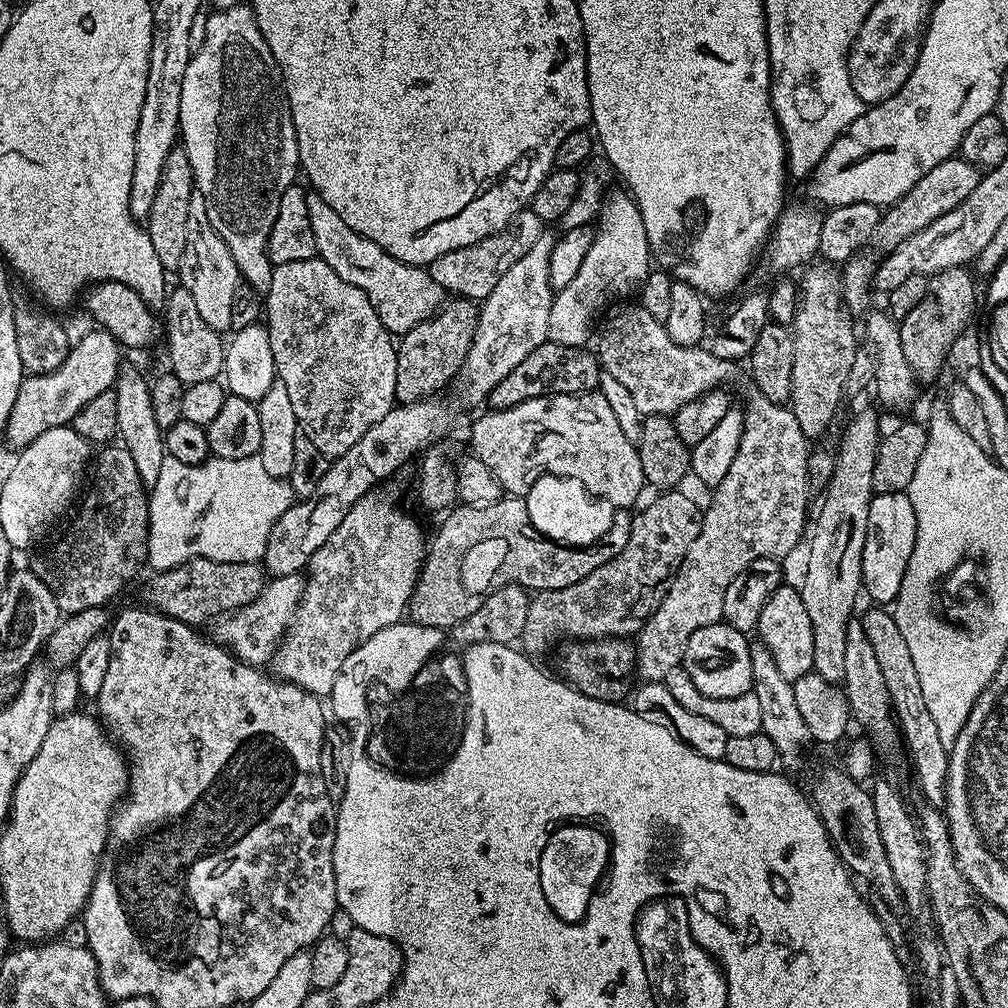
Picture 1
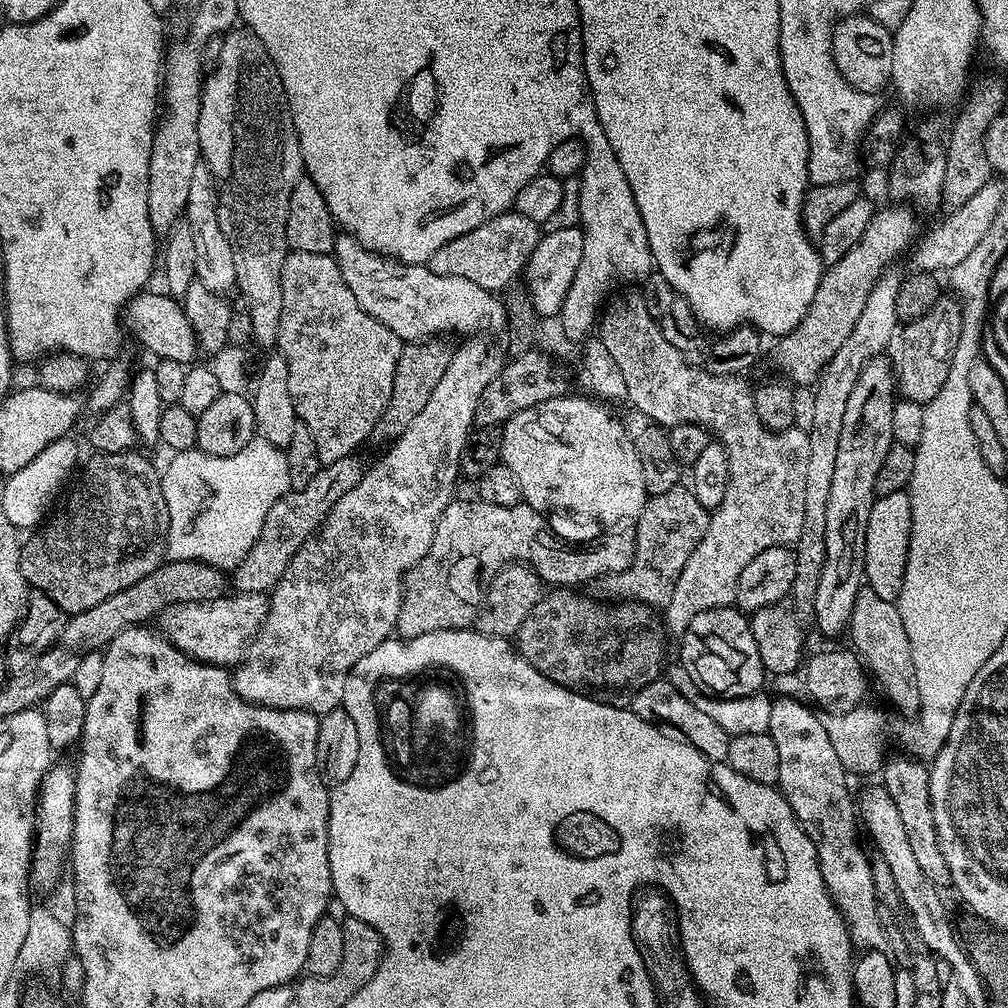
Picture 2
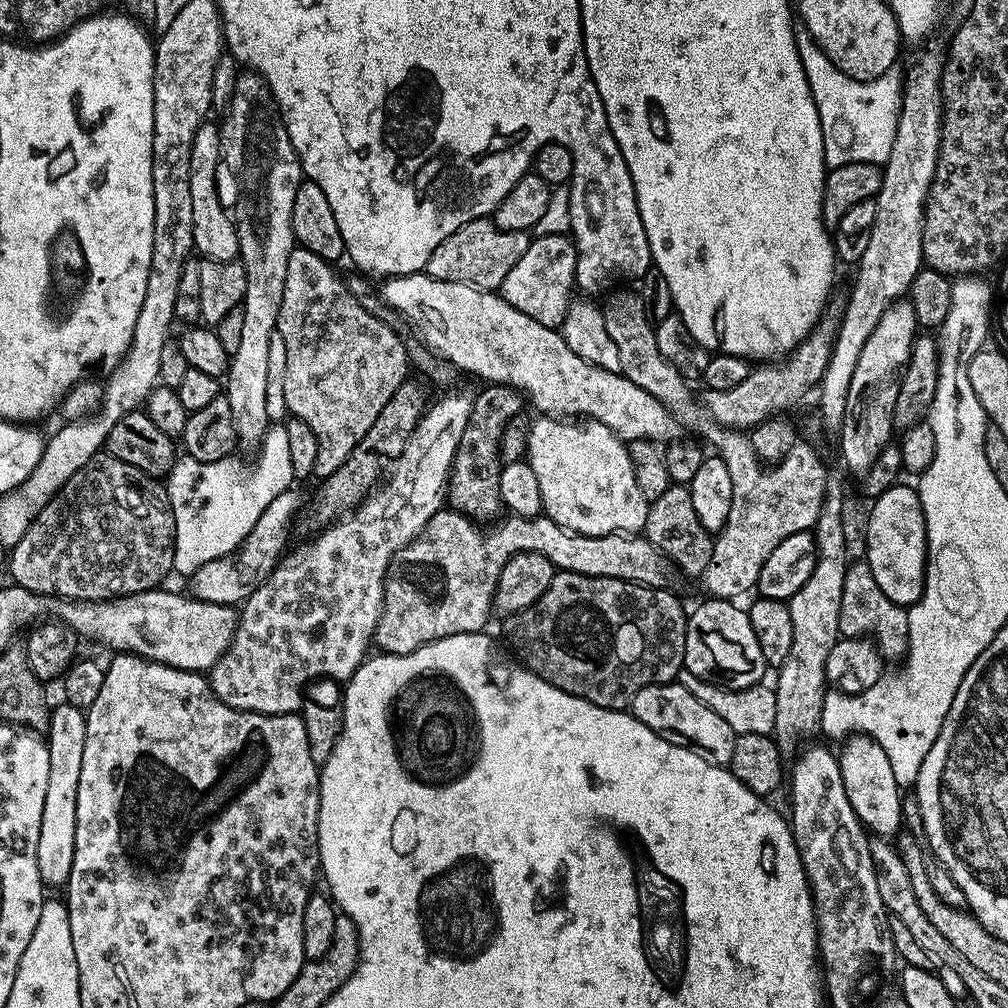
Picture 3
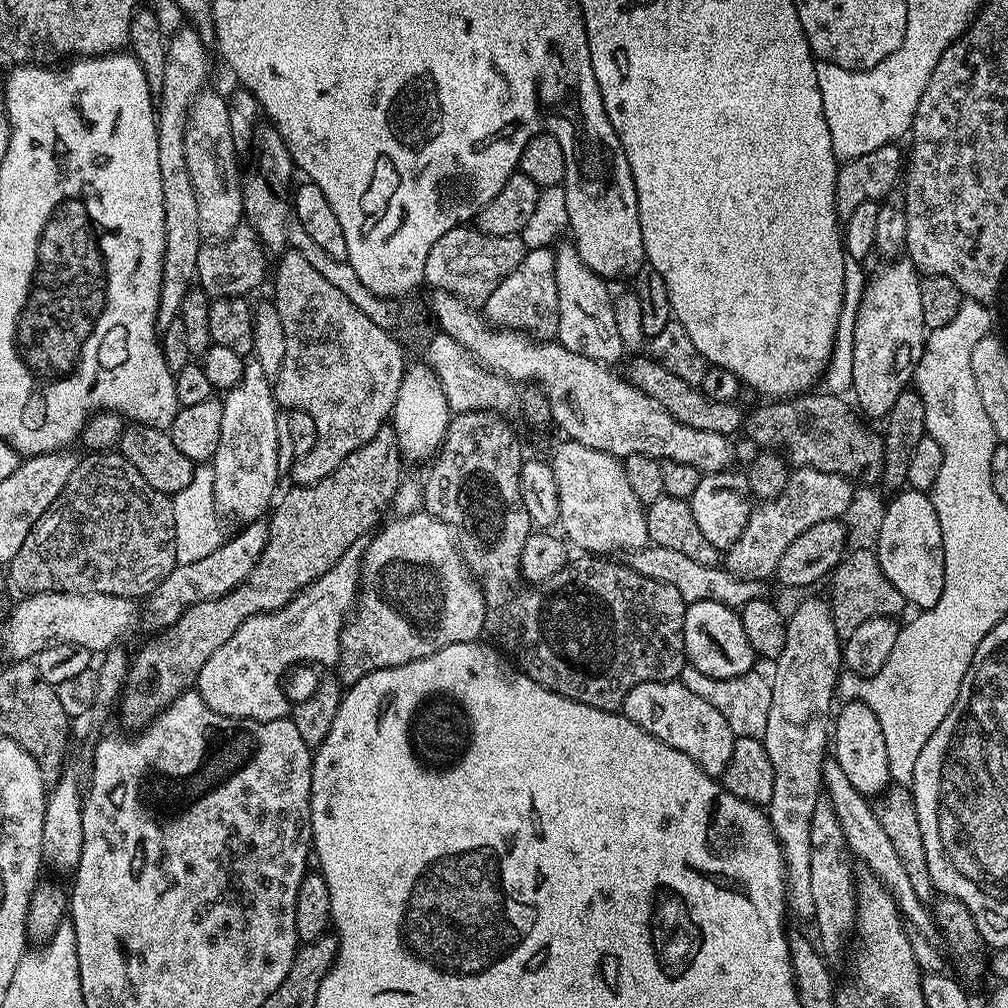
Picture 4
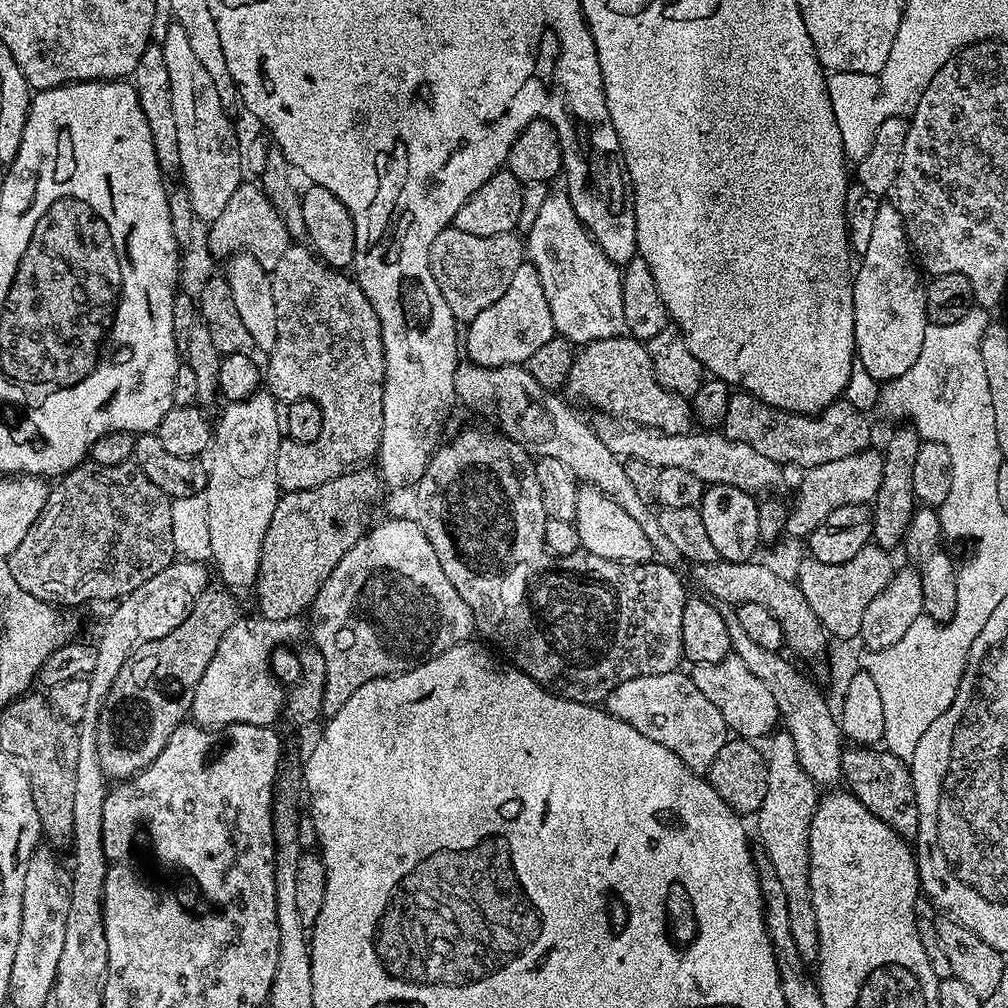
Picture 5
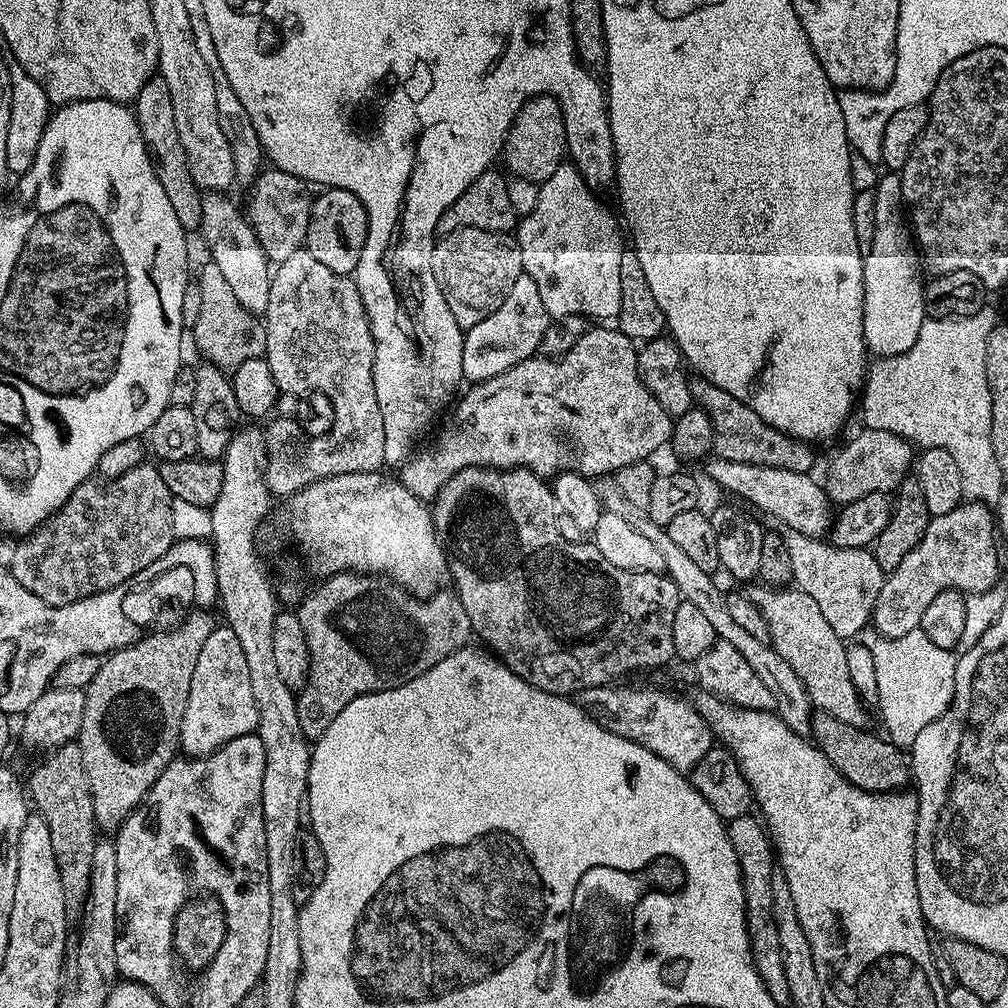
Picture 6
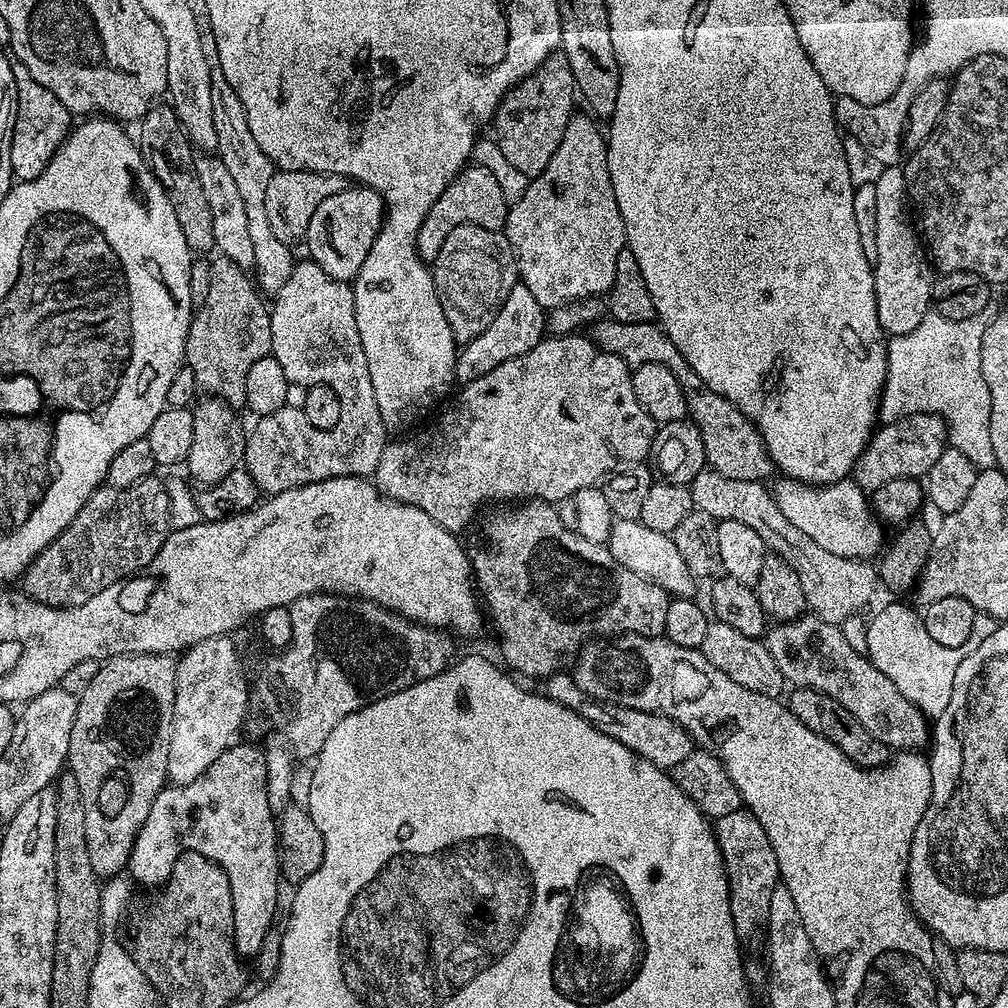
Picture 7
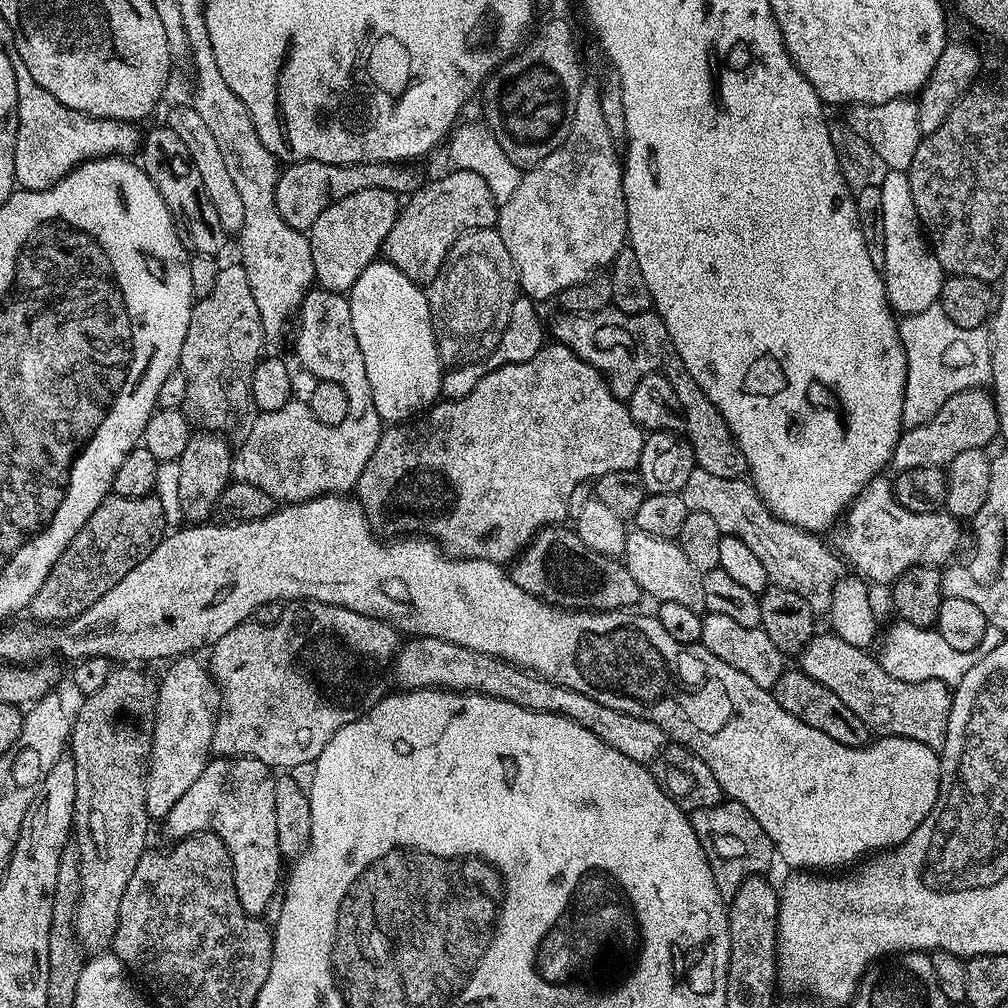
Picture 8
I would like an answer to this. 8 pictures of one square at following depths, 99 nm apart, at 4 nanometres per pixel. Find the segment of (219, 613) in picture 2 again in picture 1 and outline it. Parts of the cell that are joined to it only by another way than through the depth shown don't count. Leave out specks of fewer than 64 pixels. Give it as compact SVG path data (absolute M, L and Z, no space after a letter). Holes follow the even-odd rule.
M295 572L289 576L273 576L267 581L265 590L237 612L230 612L215 621L215 643L224 645L243 664L264 666L271 661L276 649L284 641L284 635L296 618L300 599L304 593L305 577Z

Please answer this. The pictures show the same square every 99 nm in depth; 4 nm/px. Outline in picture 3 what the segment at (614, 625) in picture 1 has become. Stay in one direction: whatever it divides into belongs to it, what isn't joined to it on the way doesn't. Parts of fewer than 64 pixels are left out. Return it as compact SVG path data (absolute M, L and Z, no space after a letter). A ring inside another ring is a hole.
M673 484L666 494L658 494L658 498L649 503L643 535L688 576L703 577L706 566L710 566L714 536L706 530L706 526L702 526L702 522L698 522L692 493L683 484Z

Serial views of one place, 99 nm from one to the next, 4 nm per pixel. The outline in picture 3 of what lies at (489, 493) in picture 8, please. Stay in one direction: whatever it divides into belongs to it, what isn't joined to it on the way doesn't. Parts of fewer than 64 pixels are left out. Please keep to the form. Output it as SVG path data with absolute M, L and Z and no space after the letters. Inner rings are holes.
M825 314L816 323L812 333L801 342L793 352L789 352L779 362L764 362L753 367L752 373L734 390L714 390L707 389L702 396L702 407L714 422L718 422L724 428L734 428L737 430L751 430L759 426L763 420L769 420L771 416L787 413L787 408L792 408L808 391L815 389L820 383L820 379L826 374L826 366L832 357L836 332L840 329L840 316Z

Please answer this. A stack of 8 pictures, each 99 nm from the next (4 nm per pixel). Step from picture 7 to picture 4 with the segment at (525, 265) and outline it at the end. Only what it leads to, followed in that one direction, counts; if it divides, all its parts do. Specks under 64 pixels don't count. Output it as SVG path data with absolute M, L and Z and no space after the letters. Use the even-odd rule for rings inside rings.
M567 243L555 249L554 278L558 290L556 340L566 346L566 350L574 350L574 354L582 354L601 364L615 365L615 360L625 355L626 349L622 334L618 334L618 326L614 326L613 293L608 293L609 285L604 277L594 274L594 270L582 262L575 243Z

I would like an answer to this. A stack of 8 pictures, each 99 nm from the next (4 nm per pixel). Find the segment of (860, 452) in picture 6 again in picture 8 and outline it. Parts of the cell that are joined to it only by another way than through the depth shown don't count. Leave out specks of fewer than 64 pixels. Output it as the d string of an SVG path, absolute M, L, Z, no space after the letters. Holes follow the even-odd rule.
M972 390L967 393L968 409L963 412L960 408L945 406L938 415L932 417L927 424L918 428L909 428L901 431L900 441L896 443L894 464L900 470L914 468L939 468L947 466L962 450L967 448L984 448L992 439L997 439L1000 418L996 414L996 402L991 395L981 390Z

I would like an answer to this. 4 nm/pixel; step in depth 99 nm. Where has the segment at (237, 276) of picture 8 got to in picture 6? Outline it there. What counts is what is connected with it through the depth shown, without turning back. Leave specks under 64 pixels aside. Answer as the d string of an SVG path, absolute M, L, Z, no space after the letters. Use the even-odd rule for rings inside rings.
M211 262L205 263L205 268L198 276L202 292L202 310L199 311L197 324L190 329L190 336L196 339L196 348L203 359L209 364L225 370L235 370L250 358L264 356L267 350L266 330L261 317L255 316L238 298L234 290L226 282L222 270Z

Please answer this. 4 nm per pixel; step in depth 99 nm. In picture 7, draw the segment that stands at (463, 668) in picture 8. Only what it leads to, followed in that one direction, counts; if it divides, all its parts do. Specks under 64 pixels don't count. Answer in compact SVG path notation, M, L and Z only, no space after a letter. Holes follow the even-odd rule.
M561 670L554 675L547 677L545 688L542 688L543 695L550 697L554 702L574 710L590 726L602 730L614 742L622 742L622 746L629 748L631 752L636 752L646 762L665 770L671 770L678 766L678 762L686 762L694 750L692 736L678 722L666 718L657 712L647 712L646 710L634 710L626 706L617 704L604 704L601 700L593 700L572 680L567 671Z

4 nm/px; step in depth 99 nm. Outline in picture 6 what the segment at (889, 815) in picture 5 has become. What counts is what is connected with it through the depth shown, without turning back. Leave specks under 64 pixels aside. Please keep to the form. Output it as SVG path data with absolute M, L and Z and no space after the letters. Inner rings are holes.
M813 719L812 732L819 747L827 750L830 762L851 784L867 792L899 792L910 784L910 760L901 749L883 735L875 736L867 727L850 726L846 722L835 722L836 732L820 732L825 721Z

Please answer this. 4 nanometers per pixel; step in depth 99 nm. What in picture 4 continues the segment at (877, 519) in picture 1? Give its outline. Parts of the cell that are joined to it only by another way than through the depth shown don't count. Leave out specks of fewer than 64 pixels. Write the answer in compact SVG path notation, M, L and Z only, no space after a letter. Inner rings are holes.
M905 487L885 503L882 528L878 531L874 549L882 574L894 582L898 594L902 594L913 609L932 608L942 596L944 585L944 555L942 554L942 526L938 526L938 514L928 492Z

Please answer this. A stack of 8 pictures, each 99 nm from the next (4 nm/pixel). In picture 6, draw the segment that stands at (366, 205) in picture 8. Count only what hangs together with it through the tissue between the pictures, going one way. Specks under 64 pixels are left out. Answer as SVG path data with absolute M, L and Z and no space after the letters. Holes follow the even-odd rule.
M324 188L321 193L321 196L317 195L312 202L312 217L304 239L306 250L314 254L318 262L334 270L334 274L352 276L358 266L358 258L362 258L362 246L366 242L368 229L368 215L362 202L358 202L358 198L350 194L350 190Z

